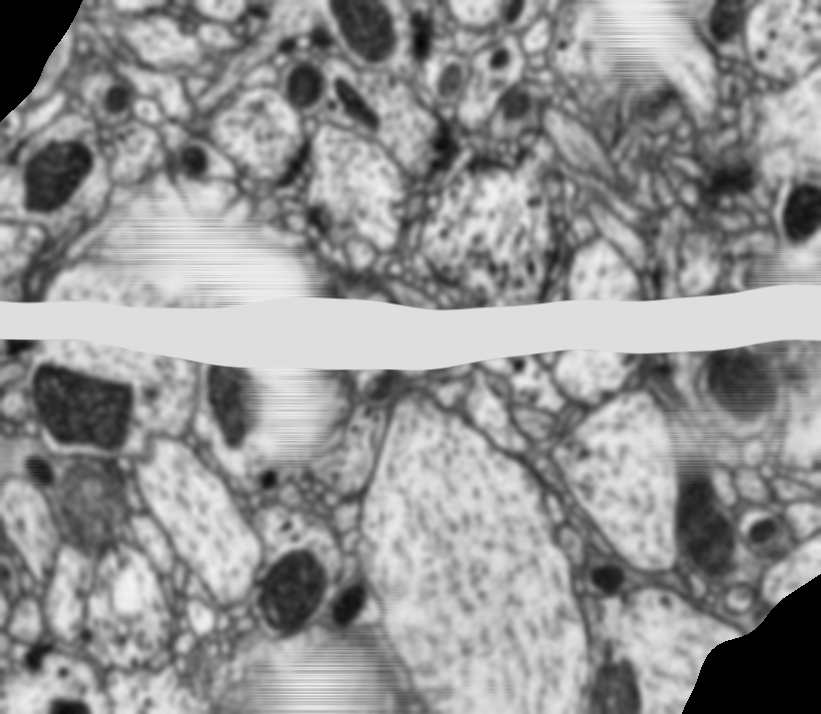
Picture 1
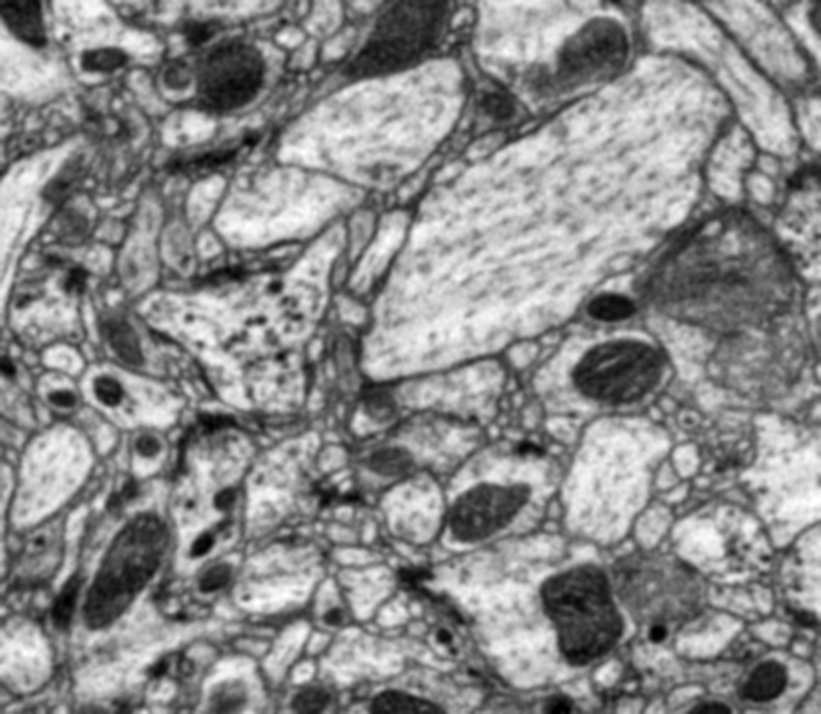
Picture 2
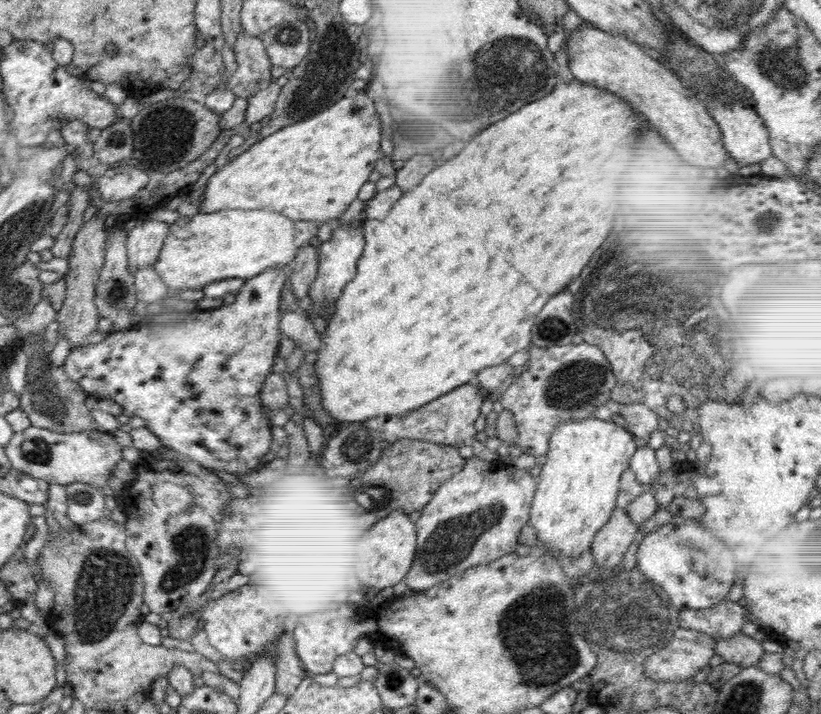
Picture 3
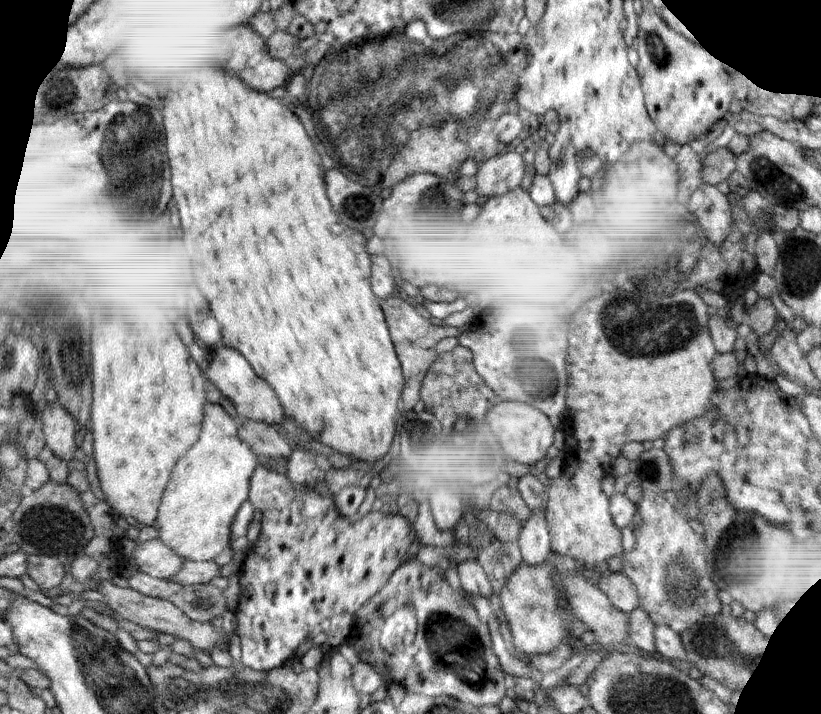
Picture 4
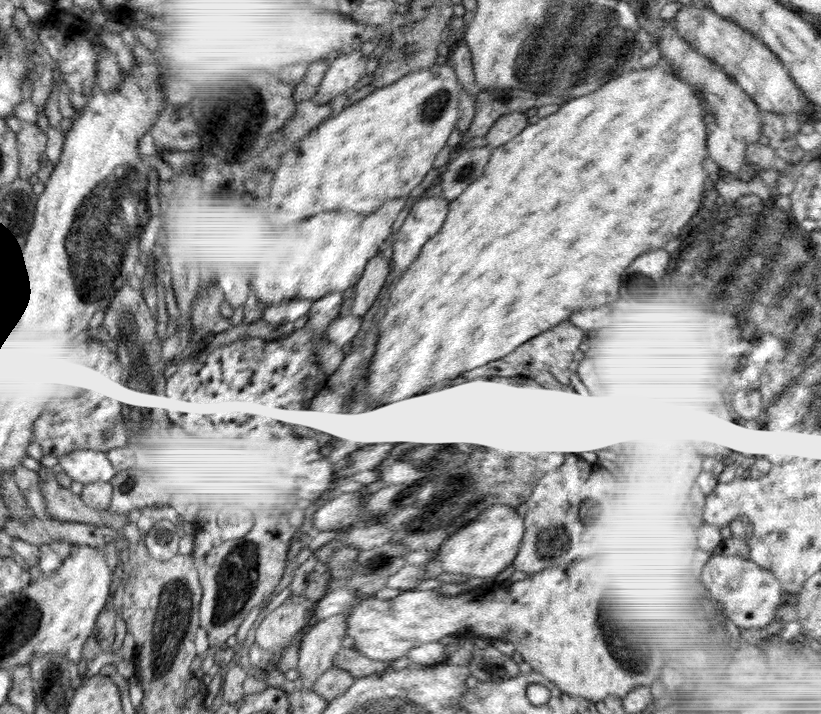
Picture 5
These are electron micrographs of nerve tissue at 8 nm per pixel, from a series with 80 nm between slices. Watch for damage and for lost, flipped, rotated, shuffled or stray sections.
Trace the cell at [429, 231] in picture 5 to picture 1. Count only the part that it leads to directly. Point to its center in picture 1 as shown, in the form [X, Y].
[487, 410]

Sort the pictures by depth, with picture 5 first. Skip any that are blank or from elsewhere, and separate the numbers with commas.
5, 4, 3, 2, 1

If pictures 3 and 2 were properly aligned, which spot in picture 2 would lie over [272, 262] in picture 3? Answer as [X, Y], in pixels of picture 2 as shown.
[328, 229]

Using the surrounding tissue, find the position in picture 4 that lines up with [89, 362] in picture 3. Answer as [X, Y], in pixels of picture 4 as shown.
[257, 647]

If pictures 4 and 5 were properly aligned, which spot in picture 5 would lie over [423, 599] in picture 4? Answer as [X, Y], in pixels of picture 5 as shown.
[263, 530]

